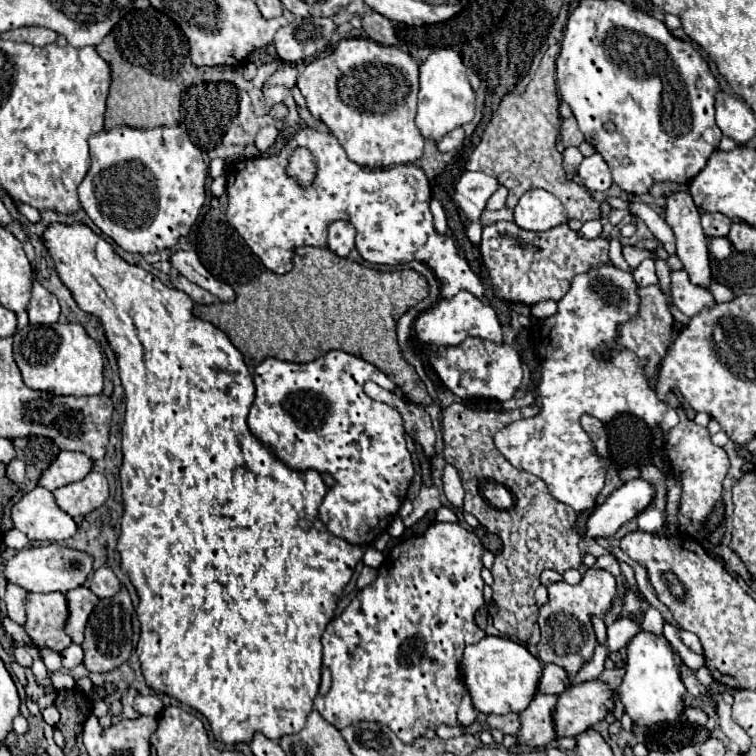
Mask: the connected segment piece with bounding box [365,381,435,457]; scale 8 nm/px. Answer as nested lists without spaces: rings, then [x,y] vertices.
[[[367,381],[365,383],[365,393],[375,399],[375,401],[383,401],[383,403],[389,403],[391,407],[395,407],[401,417],[403,417],[403,423],[405,423],[405,431],[417,441],[423,445],[425,449],[425,455],[431,457],[433,455],[433,445],[435,445],[435,433],[433,433],[433,427],[431,427],[431,419],[429,415],[415,403],[407,401],[407,399],[401,399],[399,395],[395,393],[389,393],[385,389],[381,389],[379,385],[375,385],[373,381]]]

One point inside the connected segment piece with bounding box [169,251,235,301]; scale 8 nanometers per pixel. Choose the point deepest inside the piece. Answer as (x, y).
(187, 263)

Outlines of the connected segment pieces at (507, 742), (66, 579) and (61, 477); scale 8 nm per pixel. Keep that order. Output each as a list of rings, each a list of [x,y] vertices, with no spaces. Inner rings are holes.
[[[535,695],[533,701],[525,711],[519,713],[521,729],[515,735],[505,735],[503,745],[507,749],[525,745],[529,749],[545,747],[553,739],[557,739],[553,729],[553,709],[555,709],[555,695]]]
[[[57,543],[51,545],[41,545],[41,547],[29,547],[29,549],[21,549],[17,555],[13,555],[7,563],[5,563],[5,579],[7,583],[19,585],[25,591],[35,591],[35,593],[51,593],[51,591],[71,591],[75,587],[81,587],[87,579],[87,575],[91,573],[93,561],[87,553],[75,551],[75,549],[67,549],[61,547]]]
[[[61,451],[57,459],[43,471],[39,485],[49,491],[55,491],[63,485],[83,479],[91,471],[91,467],[93,461],[87,455],[75,451]]]

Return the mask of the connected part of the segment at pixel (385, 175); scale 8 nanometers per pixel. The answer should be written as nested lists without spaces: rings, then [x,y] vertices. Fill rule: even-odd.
[[[307,127],[291,137],[277,155],[239,163],[227,175],[227,197],[227,221],[273,273],[283,275],[291,271],[293,249],[299,245],[326,247],[327,227],[333,221],[345,219],[357,229],[355,249],[365,261],[401,265],[417,259],[431,267],[443,297],[453,297],[463,289],[477,297],[483,295],[481,279],[471,271],[467,259],[459,255],[455,241],[441,239],[441,235],[435,233],[433,215],[429,211],[429,179],[415,163],[371,171],[349,161],[335,135]],[[293,147],[309,147],[317,157],[317,179],[313,187],[301,189],[285,175],[285,163]]]

